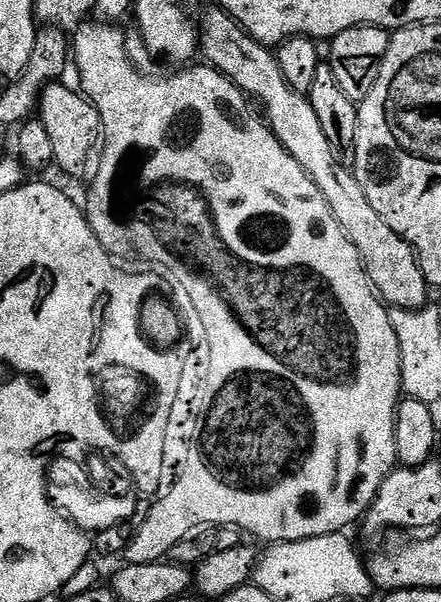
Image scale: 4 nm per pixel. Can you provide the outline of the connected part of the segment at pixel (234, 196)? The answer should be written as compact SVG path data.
M96 20L86 21L84 24L77 27L71 38L71 62L75 67L77 65L77 74L81 77L80 89L83 91L86 98L93 103L93 107L99 112L101 117L101 129L103 131L103 145L99 150L99 158L101 154L101 163L97 166L97 175L93 178L93 187L89 190L89 203L84 203L83 209L85 217L89 219L91 228L95 232L95 236L99 236L99 240L104 244L105 249L110 254L120 255L121 246L130 246L135 253L141 257L141 262L146 271L154 279L163 281L169 285L168 293L171 295L171 301L181 314L189 314L189 308L193 308L193 316L197 316L197 320L201 322L203 328L203 344L205 344L205 352L188 352L184 355L181 363L181 379L179 380L179 392L175 392L175 404L171 404L171 416L167 420L167 432L163 440L163 472L161 487L155 495L157 504L150 510L149 515L145 518L145 523L136 531L132 531L129 539L129 544L125 548L123 555L124 561L130 566L135 564L151 564L152 562L162 561L171 552L171 548L179 541L183 540L183 536L187 536L187 532L196 530L198 526L215 526L215 527L236 527L246 535L254 534L257 538L262 538L265 544L275 542L294 542L295 540L307 540L315 536L327 536L328 534L340 534L348 531L349 525L352 522L360 523L364 519L365 514L369 510L370 504L375 500L375 496L379 492L379 488L383 484L385 477L398 465L397 453L395 452L395 420L397 419L397 404L402 401L403 391L401 388L401 357L399 356L399 340L395 336L395 328L391 328L391 320L389 319L389 310L384 302L381 301L378 293L374 290L369 277L365 275L365 269L361 263L359 252L355 252L355 248L351 244L351 240L347 240L347 236L343 232L343 228L339 228L339 224L335 220L335 216L331 216L331 208L327 208L327 200L323 200L323 192L319 192L319 188L315 188L315 184L311 180L311 176L307 176L307 172L303 172L303 168L295 160L295 156L291 156L283 148L283 144L269 129L268 125L260 117L257 118L249 111L251 105L250 99L242 94L239 87L231 80L227 80L227 76L223 76L218 70L214 70L208 64L189 64L178 72L174 78L165 78L162 82L148 82L139 71L133 67L133 62L129 59L129 50L125 47L125 34L121 31L122 27L117 24L108 22L99 22Z

